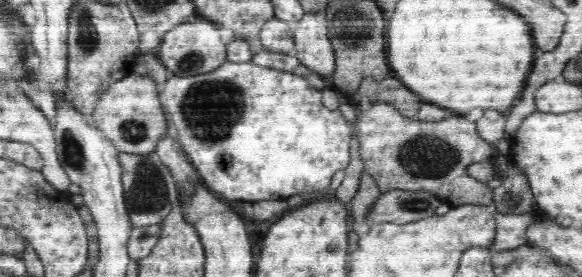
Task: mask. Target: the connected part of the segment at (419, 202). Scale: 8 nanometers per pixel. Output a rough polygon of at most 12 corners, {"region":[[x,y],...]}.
{"region":[[395,189],[383,194],[368,216],[418,222],[436,215],[434,194]]}

